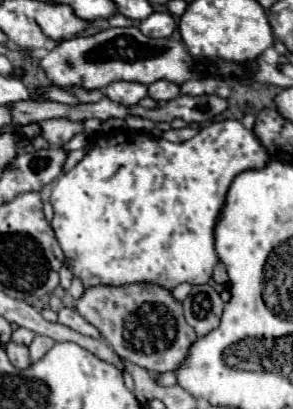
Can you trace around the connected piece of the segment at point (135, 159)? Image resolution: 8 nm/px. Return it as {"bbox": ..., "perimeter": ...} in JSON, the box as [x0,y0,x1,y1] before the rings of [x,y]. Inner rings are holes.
{"bbox":[51,121,269,289],"perimeter":[[[217,121],[211,123],[207,127],[203,127],[193,139],[185,141],[185,143],[171,143],[167,139],[153,139],[147,133],[117,133],[117,135],[95,135],[89,139],[91,141],[91,153],[87,153],[69,173],[63,173],[53,189],[51,189],[51,205],[55,211],[55,217],[51,221],[51,227],[57,235],[57,241],[65,253],[65,261],[69,265],[69,269],[81,277],[85,287],[95,287],[95,285],[127,285],[127,283],[143,283],[143,281],[153,281],[165,289],[175,289],[179,283],[191,283],[191,285],[201,285],[207,283],[211,279],[213,267],[217,265],[219,257],[215,253],[215,239],[213,239],[213,229],[217,223],[217,217],[221,213],[221,207],[225,203],[225,193],[231,185],[231,181],[235,179],[235,175],[247,171],[247,169],[257,169],[257,167],[265,167],[269,161],[269,155],[265,151],[265,147],[257,141],[257,137],[253,135],[253,131],[247,131],[239,121]]]}

